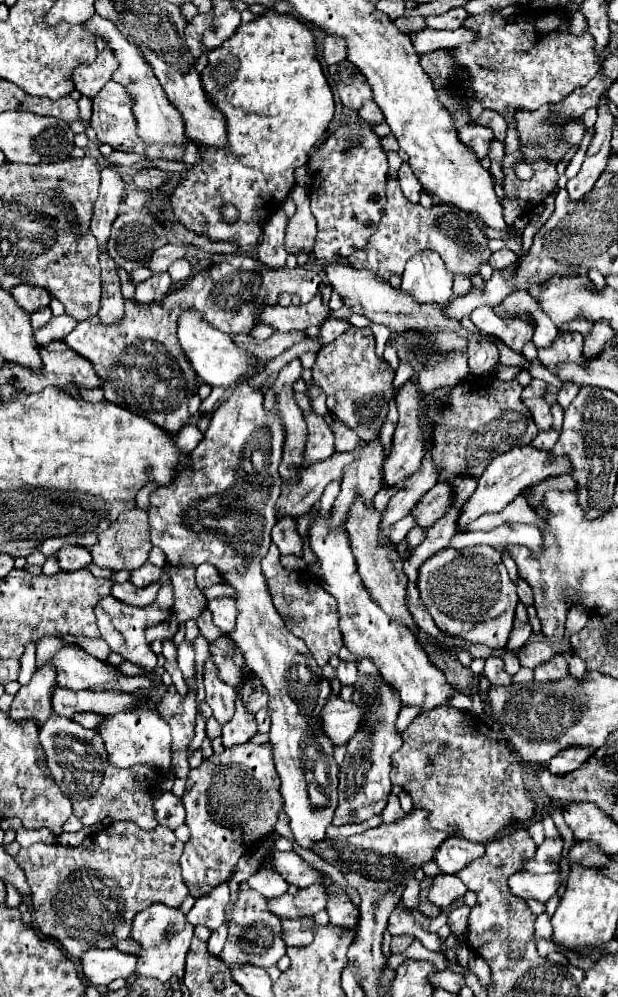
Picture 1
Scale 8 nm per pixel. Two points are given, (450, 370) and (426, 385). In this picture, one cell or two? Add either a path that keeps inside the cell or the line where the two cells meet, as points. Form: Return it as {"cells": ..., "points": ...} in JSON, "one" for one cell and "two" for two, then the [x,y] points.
{"cells":"one","points":[[438,377]]}

